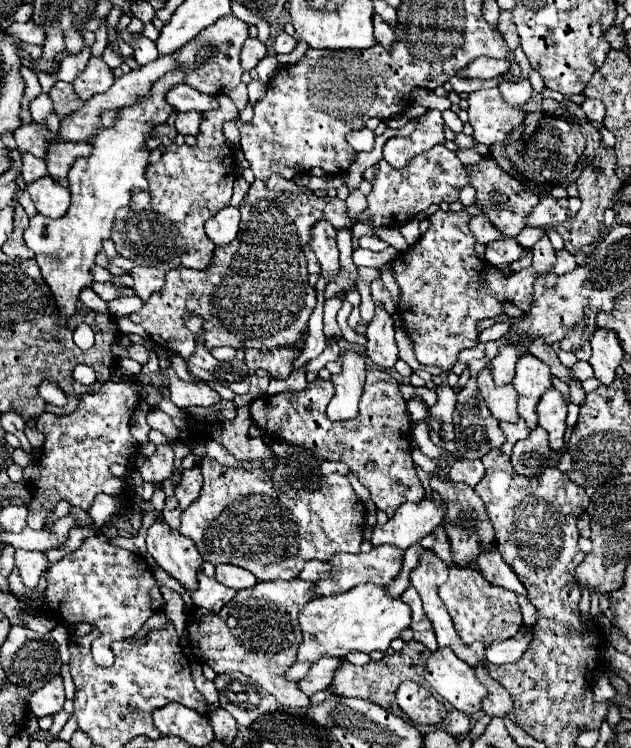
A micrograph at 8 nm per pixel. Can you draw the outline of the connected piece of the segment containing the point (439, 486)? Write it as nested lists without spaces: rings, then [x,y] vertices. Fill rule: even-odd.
[[[414,442],[412,444],[412,458],[416,462],[416,466],[420,466],[426,474],[430,474],[430,488],[432,492],[440,494],[442,500],[446,502],[446,534],[450,536],[450,542],[452,542],[452,552],[454,552],[454,560],[460,564],[460,566],[468,566],[472,558],[476,558],[482,548],[490,548],[494,544],[494,532],[492,532],[492,524],[488,520],[488,514],[484,514],[484,506],[482,506],[482,500],[476,496],[476,492],[470,488],[470,486],[464,486],[464,492],[454,488],[452,482],[444,482],[438,478],[436,470],[438,470],[438,464],[434,458],[428,458],[420,452],[420,446]]]

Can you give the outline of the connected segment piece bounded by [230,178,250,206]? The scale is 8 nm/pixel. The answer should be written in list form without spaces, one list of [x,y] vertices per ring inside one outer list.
[[[238,178],[236,182],[234,182],[234,196],[232,196],[232,200],[230,200],[230,204],[234,204],[234,206],[238,206],[242,200],[244,200],[244,196],[246,196],[246,192],[248,192],[248,188],[250,188],[250,184],[244,180],[244,178]]]

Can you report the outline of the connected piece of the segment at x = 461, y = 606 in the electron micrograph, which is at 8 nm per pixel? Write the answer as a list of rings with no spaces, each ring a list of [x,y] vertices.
[[[472,566],[450,568],[450,576],[446,584],[440,586],[438,594],[446,604],[448,614],[454,620],[456,632],[464,644],[472,644],[472,642],[492,644],[496,640],[506,640],[506,638],[512,638],[522,626],[522,612],[520,612],[516,594],[506,588],[488,584],[488,580],[484,580],[480,570]]]

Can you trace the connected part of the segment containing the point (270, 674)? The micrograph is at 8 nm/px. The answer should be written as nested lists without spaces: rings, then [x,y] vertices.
[[[272,580],[258,582],[252,588],[240,590],[220,612],[204,612],[196,608],[188,614],[188,642],[192,652],[208,664],[216,674],[242,672],[254,678],[286,708],[306,708],[310,698],[300,690],[298,682],[286,678],[286,670],[296,662],[296,652],[302,642],[298,614],[312,600],[312,582]]]

